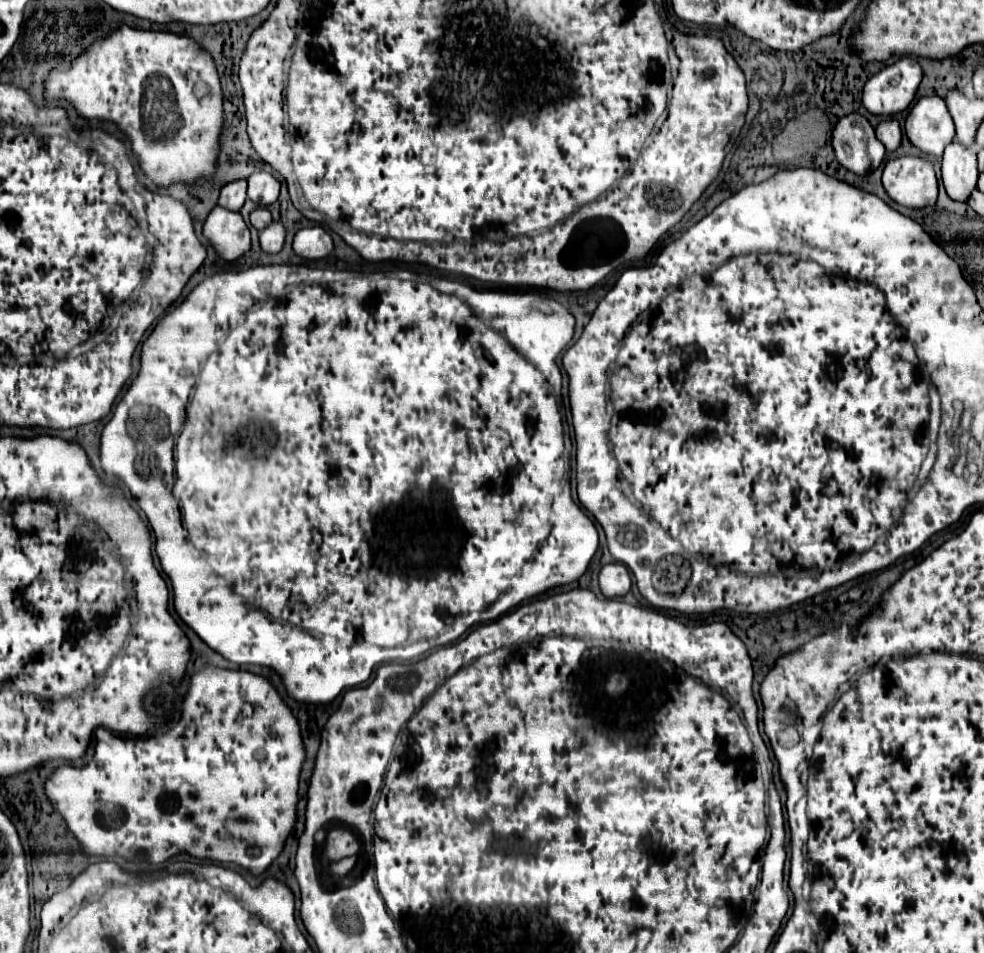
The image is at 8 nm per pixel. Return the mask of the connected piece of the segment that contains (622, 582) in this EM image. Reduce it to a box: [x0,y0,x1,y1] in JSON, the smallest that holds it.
[599,564,631,598]

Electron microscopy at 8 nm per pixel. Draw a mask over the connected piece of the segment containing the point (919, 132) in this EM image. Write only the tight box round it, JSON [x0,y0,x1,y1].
[905,96,955,158]

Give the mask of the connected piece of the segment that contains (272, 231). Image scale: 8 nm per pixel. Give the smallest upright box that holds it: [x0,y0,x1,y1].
[259,222,285,254]

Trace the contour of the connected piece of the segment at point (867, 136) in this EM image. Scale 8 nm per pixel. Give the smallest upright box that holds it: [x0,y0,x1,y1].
[833,114,885,176]

